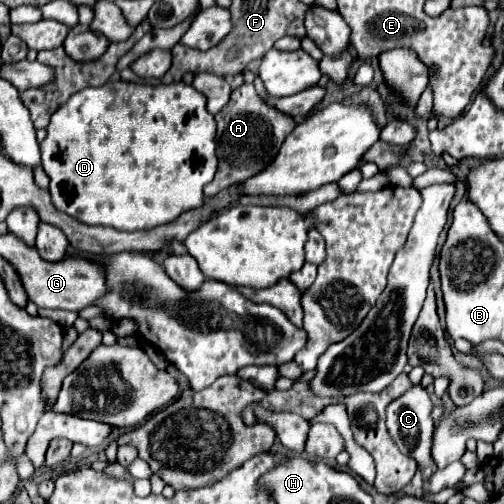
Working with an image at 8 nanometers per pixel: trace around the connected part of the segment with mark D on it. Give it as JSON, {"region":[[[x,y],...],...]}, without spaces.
{"region":[[[116,81],[116,83],[106,83],[96,89],[84,89],[72,95],[66,103],[62,103],[50,119],[50,125],[46,127],[48,135],[40,143],[40,153],[42,153],[42,165],[46,175],[50,177],[50,195],[52,203],[58,211],[68,213],[70,217],[78,219],[80,223],[86,225],[106,225],[116,231],[138,231],[138,229],[152,229],[164,223],[170,223],[176,219],[176,215],[200,207],[204,195],[202,189],[214,179],[216,173],[216,143],[214,143],[214,127],[216,121],[214,117],[206,111],[206,99],[192,87],[182,81],[170,83],[170,85],[138,85],[138,83],[128,83],[128,81]]]}

